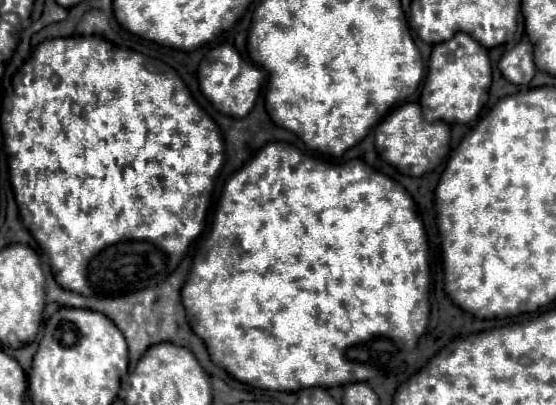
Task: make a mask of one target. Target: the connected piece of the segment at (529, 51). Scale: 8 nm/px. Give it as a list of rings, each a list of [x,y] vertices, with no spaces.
[[[529,41],[517,43],[507,55],[499,61],[499,71],[503,77],[513,85],[525,85],[535,75],[535,63],[533,63],[533,45]]]

